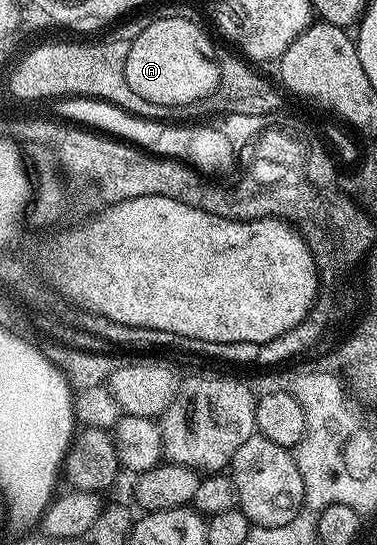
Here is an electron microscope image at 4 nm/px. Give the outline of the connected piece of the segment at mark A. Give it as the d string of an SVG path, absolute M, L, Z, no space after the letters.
M159 17L151 21L136 36L130 38L129 55L125 59L125 77L129 79L129 87L137 91L149 103L157 107L163 105L191 105L202 103L215 93L219 85L219 63L215 56L217 46L211 42L211 37L195 21L187 17Z

